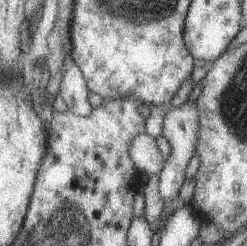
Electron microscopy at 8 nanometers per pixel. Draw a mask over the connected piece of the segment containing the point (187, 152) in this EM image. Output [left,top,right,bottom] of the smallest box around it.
[158,101,199,202]

